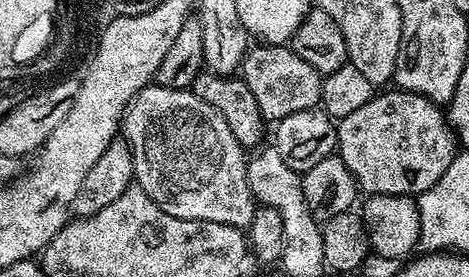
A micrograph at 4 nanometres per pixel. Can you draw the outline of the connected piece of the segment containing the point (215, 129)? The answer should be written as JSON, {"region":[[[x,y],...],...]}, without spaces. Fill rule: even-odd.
{"region":[[[156,83],[147,86],[145,90],[142,90],[133,98],[129,108],[125,111],[120,127],[123,138],[129,143],[131,151],[133,151],[135,182],[162,210],[167,211],[168,215],[173,215],[178,219],[220,223],[221,225],[231,225],[243,231],[249,230],[250,224],[252,223],[252,215],[256,208],[256,202],[252,191],[248,187],[248,175],[246,174],[248,153],[247,150],[242,148],[242,144],[236,139],[236,135],[232,135],[232,130],[228,128],[228,123],[224,123],[222,116],[220,116],[207,101],[200,99],[193,91],[164,88],[162,85]]]}

